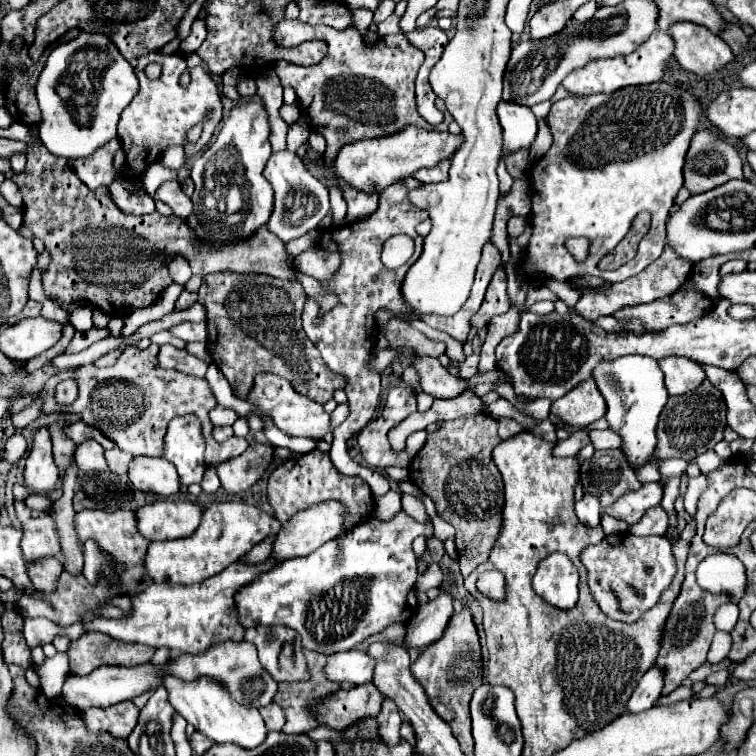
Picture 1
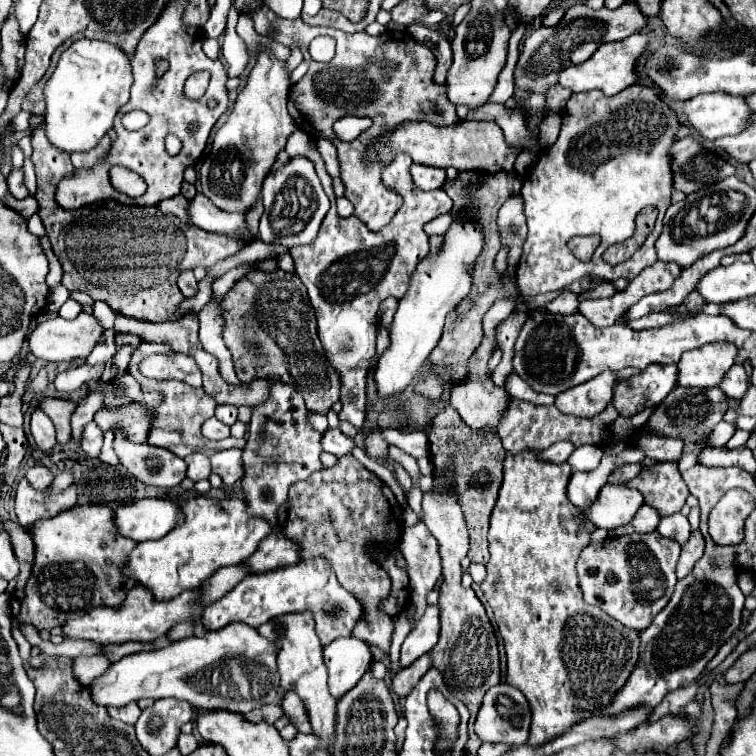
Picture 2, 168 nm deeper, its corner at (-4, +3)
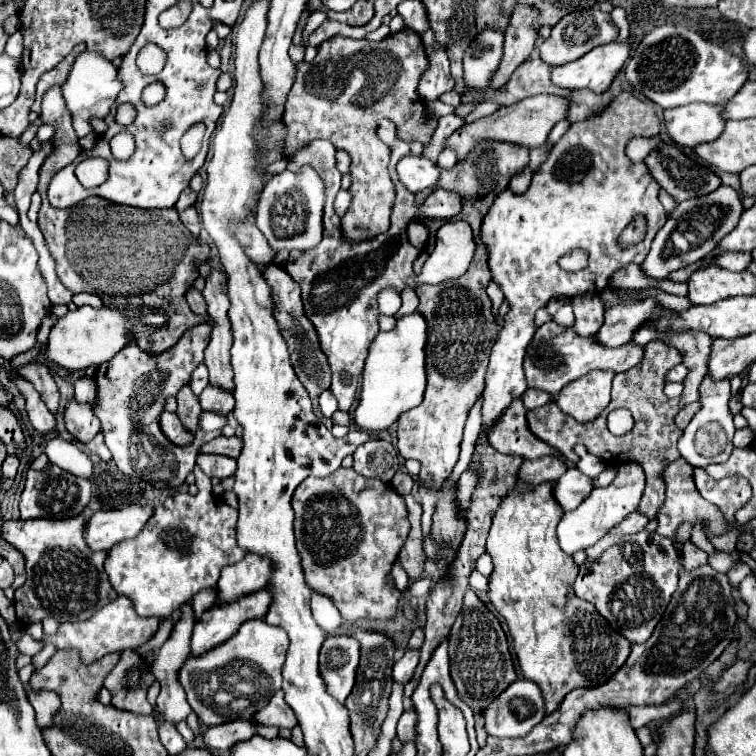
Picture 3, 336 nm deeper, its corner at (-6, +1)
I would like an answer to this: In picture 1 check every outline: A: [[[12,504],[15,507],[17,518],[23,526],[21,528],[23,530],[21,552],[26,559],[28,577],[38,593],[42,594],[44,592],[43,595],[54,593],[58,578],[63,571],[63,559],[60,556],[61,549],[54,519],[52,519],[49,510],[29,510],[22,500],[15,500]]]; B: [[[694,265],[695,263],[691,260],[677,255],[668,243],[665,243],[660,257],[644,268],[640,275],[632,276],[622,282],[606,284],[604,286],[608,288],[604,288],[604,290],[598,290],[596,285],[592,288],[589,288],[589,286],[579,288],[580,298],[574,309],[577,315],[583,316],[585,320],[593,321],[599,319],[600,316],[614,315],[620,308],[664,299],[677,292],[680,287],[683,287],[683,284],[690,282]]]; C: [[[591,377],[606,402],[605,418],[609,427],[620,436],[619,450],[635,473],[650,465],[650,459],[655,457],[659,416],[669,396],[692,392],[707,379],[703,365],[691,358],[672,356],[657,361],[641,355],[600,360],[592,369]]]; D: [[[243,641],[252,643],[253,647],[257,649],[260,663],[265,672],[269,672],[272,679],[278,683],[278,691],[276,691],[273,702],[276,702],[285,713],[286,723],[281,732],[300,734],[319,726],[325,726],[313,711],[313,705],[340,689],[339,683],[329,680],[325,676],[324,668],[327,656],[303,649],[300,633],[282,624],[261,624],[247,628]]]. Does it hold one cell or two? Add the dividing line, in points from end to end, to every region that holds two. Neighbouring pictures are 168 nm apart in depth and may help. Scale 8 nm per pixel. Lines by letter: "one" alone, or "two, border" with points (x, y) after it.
A: two, border (59, 556), (51, 555), (27, 563)
B: one
C: two, border (658, 361), (657, 366), (662, 372), (665, 389), (669, 395)
D: two, border (303, 649), (307, 677), (303, 680), (284, 680), (278, 683)

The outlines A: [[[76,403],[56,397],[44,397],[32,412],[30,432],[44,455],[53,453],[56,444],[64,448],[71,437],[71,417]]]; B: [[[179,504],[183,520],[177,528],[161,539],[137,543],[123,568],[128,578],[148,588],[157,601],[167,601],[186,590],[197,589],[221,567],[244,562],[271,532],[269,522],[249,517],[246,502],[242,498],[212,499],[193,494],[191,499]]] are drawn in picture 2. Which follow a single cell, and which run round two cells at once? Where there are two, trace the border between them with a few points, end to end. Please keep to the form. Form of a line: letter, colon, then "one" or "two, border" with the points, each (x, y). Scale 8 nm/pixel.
A: two, border (40, 407), (54, 426), (57, 443)
B: one

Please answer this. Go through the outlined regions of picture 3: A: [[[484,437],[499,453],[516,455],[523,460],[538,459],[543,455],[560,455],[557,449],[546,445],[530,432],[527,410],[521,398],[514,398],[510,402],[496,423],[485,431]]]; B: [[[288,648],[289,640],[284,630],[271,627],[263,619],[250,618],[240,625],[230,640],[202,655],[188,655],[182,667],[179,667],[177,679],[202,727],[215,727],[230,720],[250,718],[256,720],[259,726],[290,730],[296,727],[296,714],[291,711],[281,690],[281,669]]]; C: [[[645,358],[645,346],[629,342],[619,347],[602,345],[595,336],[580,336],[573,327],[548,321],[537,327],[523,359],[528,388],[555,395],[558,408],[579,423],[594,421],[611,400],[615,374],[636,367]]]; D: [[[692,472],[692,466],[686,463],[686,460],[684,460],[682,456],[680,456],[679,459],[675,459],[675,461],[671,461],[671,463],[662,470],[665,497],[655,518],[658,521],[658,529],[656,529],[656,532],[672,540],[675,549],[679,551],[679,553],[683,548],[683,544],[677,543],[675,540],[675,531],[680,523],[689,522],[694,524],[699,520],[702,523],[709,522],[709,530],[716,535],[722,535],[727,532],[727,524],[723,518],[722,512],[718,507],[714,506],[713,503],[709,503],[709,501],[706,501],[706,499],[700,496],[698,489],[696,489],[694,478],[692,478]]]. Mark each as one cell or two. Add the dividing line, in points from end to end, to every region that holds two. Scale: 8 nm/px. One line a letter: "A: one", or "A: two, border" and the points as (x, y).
A: one
B: two, border (281, 690), (278, 690), (253, 717)
C: two, border (615, 373), (609, 369), (592, 370), (583, 377), (568, 382), (556, 395)
D: one

